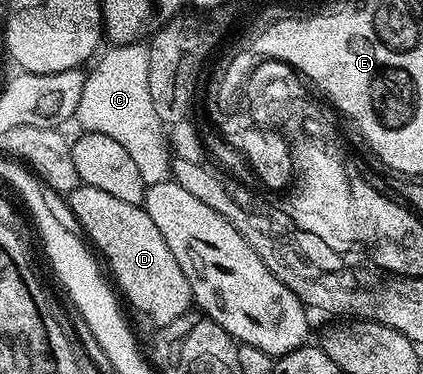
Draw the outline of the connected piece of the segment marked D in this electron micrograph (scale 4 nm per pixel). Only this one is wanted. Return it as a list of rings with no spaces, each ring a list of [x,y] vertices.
[[[83,184],[77,185],[75,191],[67,194],[67,201],[70,211],[77,216],[78,223],[85,228],[84,236],[91,242],[92,248],[101,257],[105,256],[105,261],[117,280],[116,288],[125,301],[129,300],[158,327],[170,325],[175,319],[190,312],[194,304],[191,283],[187,275],[183,275],[179,259],[171,255],[167,239],[163,239],[159,227],[155,227],[155,219],[147,215],[144,207],[115,199],[115,195],[99,191],[99,187]]]

